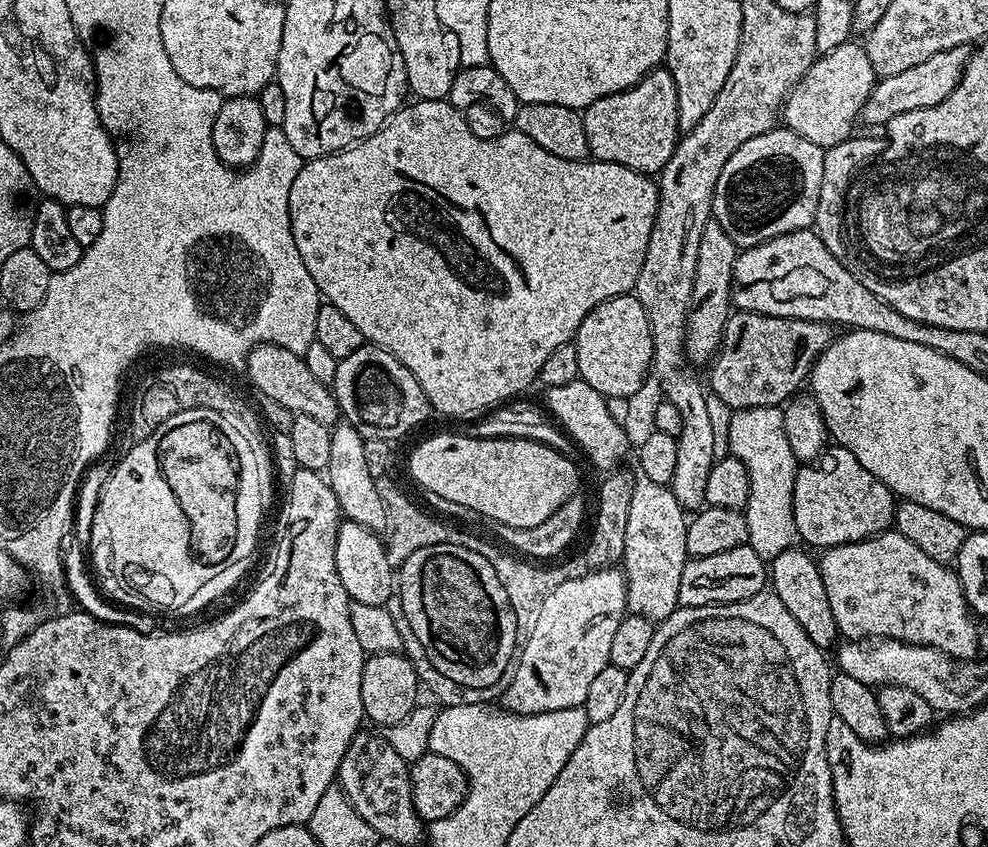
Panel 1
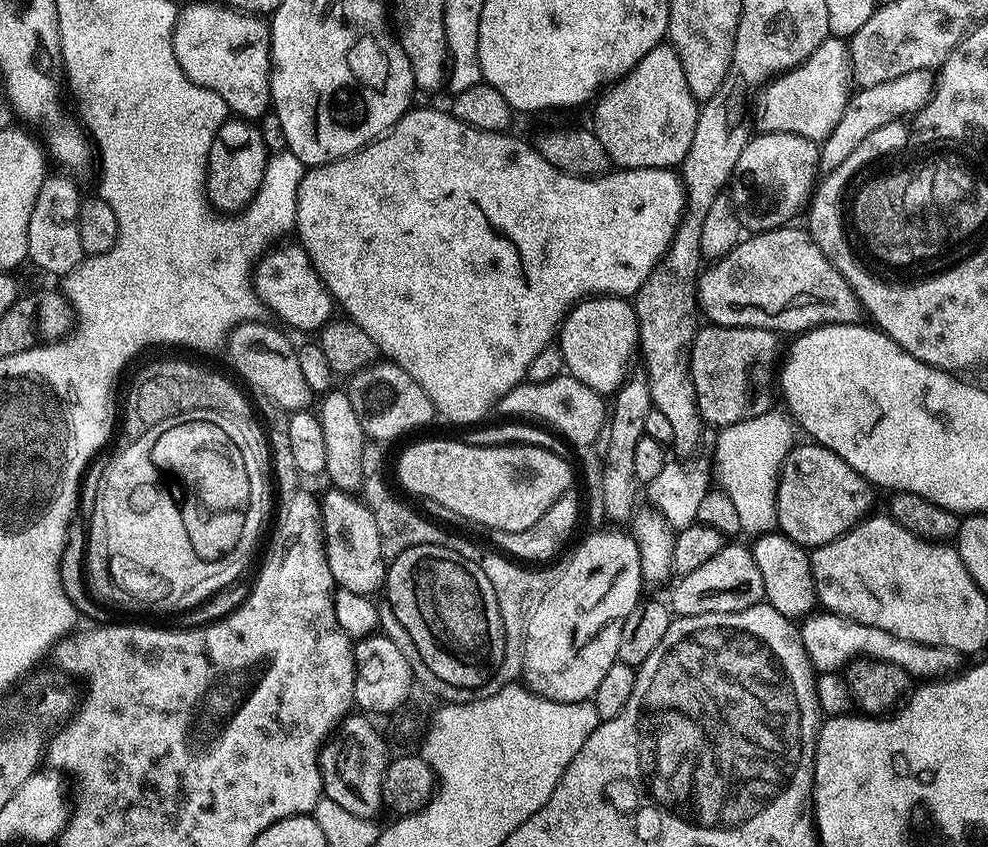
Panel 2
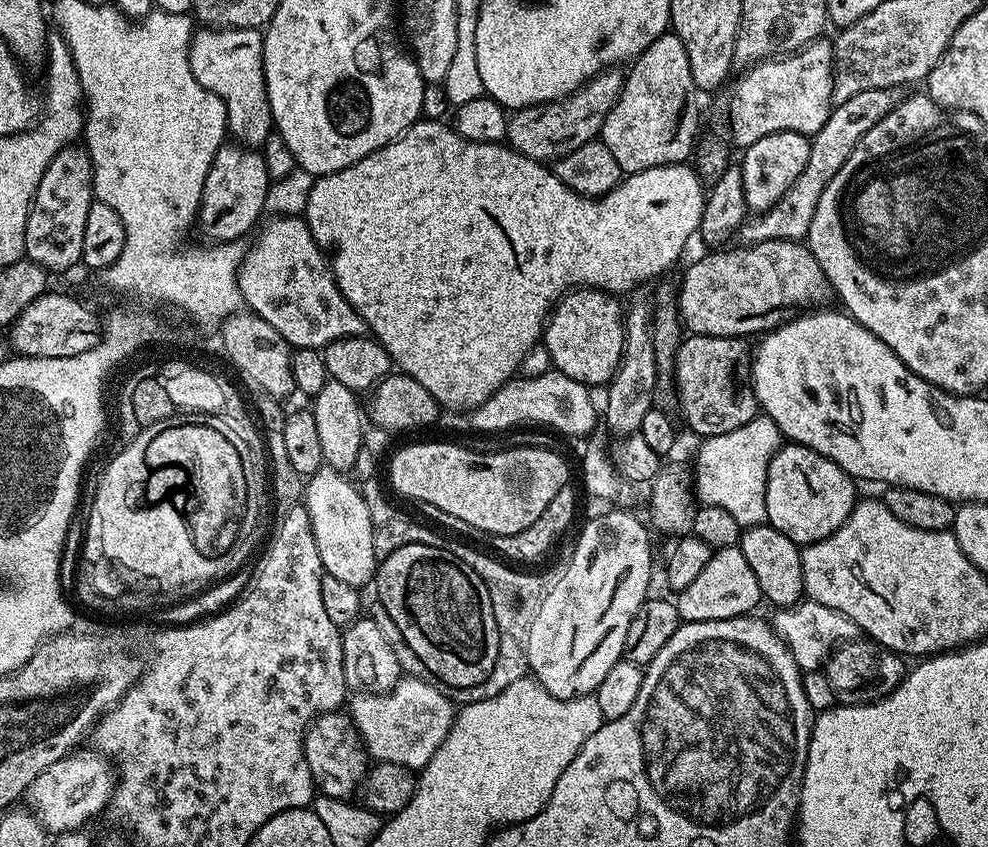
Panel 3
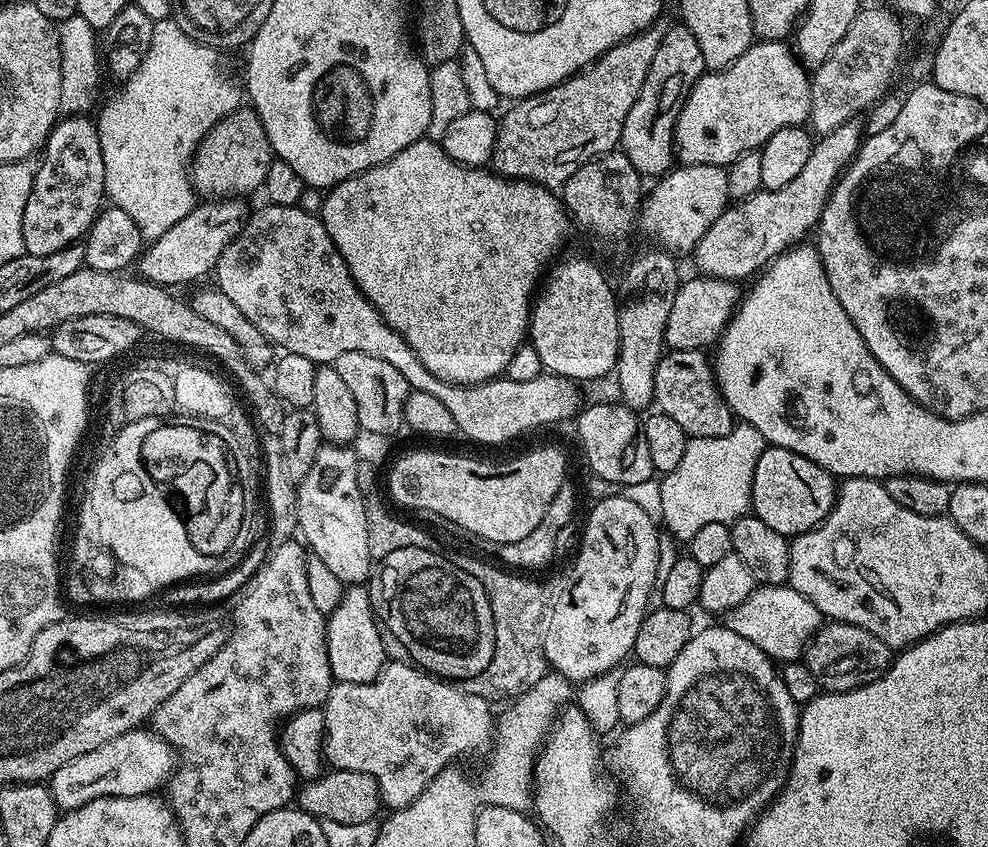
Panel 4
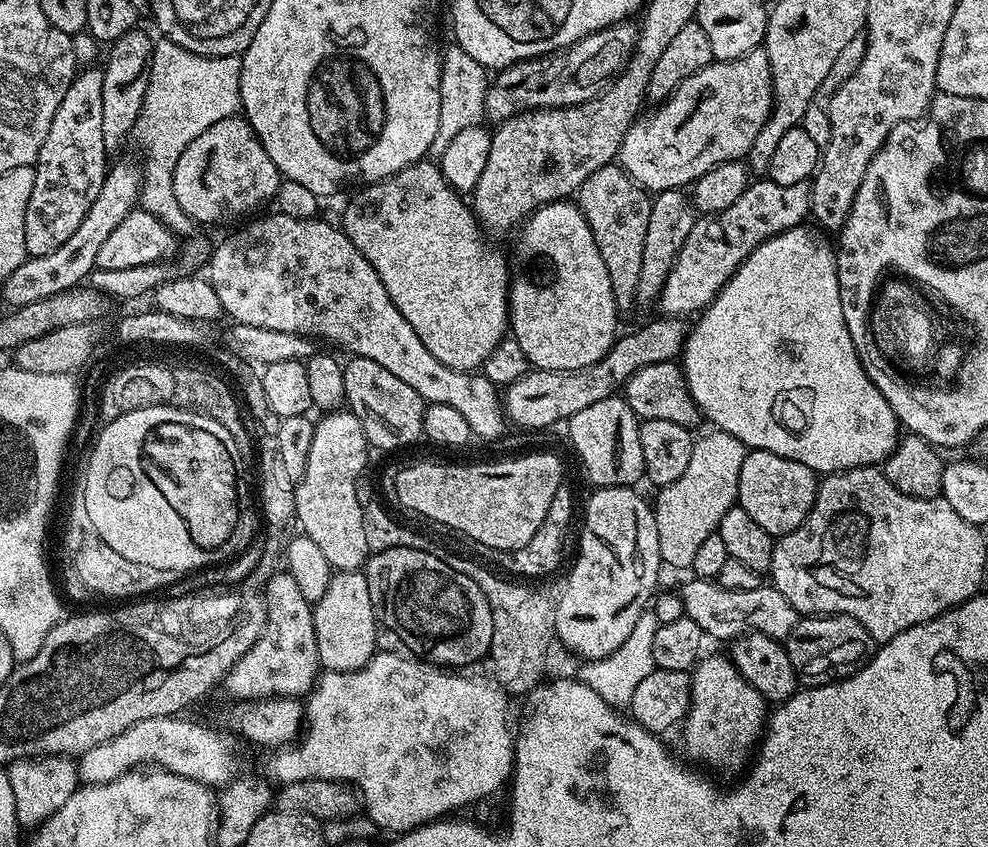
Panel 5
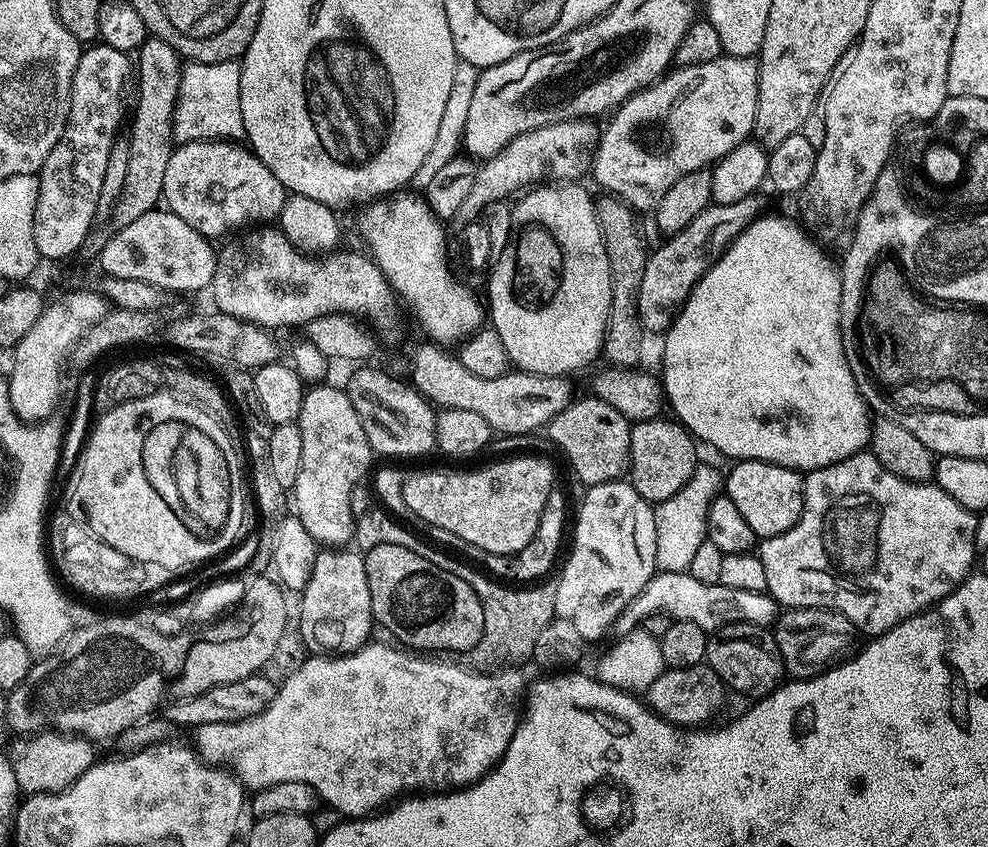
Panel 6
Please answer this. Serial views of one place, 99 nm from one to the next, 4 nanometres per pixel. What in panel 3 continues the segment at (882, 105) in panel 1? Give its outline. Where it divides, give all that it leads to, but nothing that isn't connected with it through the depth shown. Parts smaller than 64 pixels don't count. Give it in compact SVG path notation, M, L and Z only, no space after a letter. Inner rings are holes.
M895 88L882 90L862 90L862 94L854 94L854 98L846 98L846 102L833 107L830 118L826 118L826 126L811 137L810 158L806 158L806 170L798 174L794 186L782 196L769 212L749 215L738 233L745 245L761 244L767 240L803 241L810 230L810 222L814 219L814 209L818 207L818 198L822 198L822 190L830 186L834 174L842 170L842 162L850 158L854 146L862 142L862 134L871 130L874 122L882 122L890 110L898 103L898 92Z

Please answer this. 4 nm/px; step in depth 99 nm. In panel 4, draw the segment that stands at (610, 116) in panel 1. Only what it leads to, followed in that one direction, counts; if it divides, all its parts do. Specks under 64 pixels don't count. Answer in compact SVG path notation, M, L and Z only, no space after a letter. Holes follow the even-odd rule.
M673 23L662 40L662 46L658 46L658 54L654 54L654 62L650 65L650 74L646 74L646 82L642 82L638 102L630 106L630 114L626 114L626 122L622 124L619 147L639 170L641 177L659 178L673 167L678 114L705 71L698 38L690 34L684 23Z

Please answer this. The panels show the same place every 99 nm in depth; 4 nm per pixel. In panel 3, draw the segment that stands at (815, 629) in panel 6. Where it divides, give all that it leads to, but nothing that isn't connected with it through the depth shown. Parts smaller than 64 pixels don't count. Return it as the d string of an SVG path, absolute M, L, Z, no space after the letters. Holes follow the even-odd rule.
M857 638L840 645L823 665L822 671L828 677L840 704L872 704L890 695L905 678L905 657L899 652L891 652L875 640Z

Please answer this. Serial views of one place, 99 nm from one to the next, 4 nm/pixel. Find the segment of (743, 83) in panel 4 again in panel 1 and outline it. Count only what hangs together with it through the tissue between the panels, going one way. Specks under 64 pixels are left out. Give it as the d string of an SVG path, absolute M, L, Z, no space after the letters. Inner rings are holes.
M849 42L817 55L810 70L788 93L782 109L783 123L791 132L823 149L847 140L853 135L852 127L858 124L862 106L866 106L877 79L870 58L866 58L866 50L859 43Z

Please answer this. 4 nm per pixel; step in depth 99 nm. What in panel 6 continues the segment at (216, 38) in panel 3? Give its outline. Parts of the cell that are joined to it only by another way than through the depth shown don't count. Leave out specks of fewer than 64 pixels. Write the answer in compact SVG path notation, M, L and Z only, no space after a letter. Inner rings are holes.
M228 138L190 140L173 147L170 162L166 162L162 200L167 211L178 214L178 218L182 218L187 224L194 226L194 230L209 238L224 235L227 237L245 226L275 221L286 199L286 189L282 186L282 182L278 182L278 178L274 178L274 174L270 174L266 162L259 160L251 148L243 143L240 143L241 145L236 143L240 142L233 142Z

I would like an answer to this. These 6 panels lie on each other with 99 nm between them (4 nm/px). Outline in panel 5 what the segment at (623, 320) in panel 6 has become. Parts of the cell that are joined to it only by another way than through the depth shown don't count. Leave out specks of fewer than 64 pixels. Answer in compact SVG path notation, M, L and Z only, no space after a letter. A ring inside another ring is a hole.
M613 162L594 170L574 194L574 203L586 218L598 242L598 254L610 270L614 302L621 313L637 307L638 273L642 270L642 246L646 242L646 222L650 222L653 197L628 177L619 163Z

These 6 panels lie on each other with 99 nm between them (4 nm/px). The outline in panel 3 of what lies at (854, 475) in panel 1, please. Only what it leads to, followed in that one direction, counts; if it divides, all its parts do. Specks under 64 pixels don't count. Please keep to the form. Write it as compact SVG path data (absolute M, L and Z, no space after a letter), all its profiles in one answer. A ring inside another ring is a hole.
M785 443L774 454L766 478L766 523L801 546L824 540L850 518L858 503L856 487L854 477L830 458L801 444Z

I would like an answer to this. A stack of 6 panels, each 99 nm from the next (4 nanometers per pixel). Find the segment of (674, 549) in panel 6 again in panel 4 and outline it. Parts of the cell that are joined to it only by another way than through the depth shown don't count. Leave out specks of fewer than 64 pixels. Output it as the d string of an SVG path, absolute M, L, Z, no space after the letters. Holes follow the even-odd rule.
M740 422L737 423L731 430L730 434L722 434L722 438L698 438L697 436L689 436L688 441L686 442L686 450L682 454L682 459L678 462L678 466L674 466L674 470L670 470L669 472L663 473L662 479L664 480L660 484L660 516L659 519L662 521L664 519L664 524L668 527L668 532L673 536L674 539L680 540L680 542L687 542L690 538L694 538L694 534L698 534L698 530L702 530L702 526L708 525L709 522L722 522L726 525L731 525L733 520L737 520L738 518L742 518L743 516L749 515L751 506L752 506L752 487L754 486L754 466L758 466L758 458L762 458L762 454L764 453L766 447L766 441L762 438L762 434L758 434L758 430L754 430L754 426L750 426L749 424Z

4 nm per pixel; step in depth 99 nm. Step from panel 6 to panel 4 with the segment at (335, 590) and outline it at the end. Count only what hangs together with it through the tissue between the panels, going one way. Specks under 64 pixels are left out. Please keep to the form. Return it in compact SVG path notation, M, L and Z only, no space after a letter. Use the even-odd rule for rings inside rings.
M345 587L342 602L338 602L338 606L326 617L326 650L330 658L333 681L342 684L374 682L374 678L378 678L386 663L383 639L385 637L376 613L372 611L372 599L368 597L367 587Z

